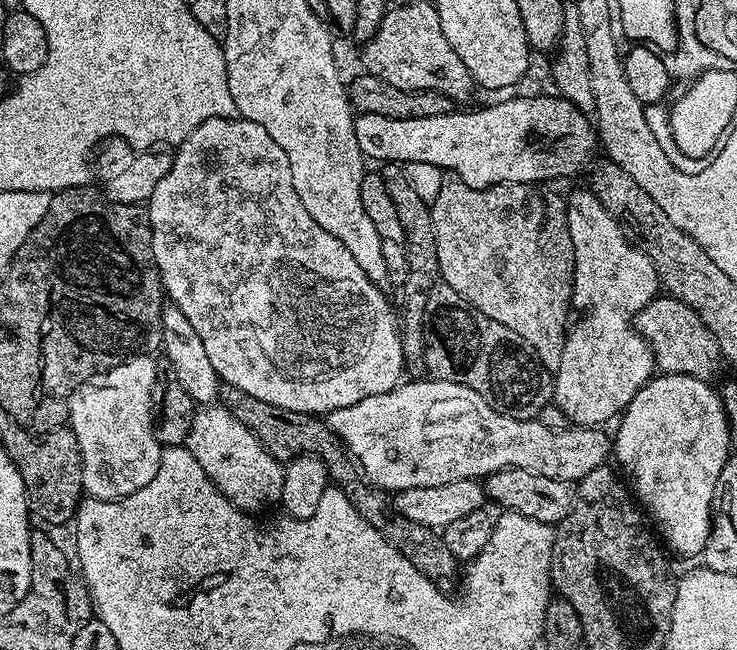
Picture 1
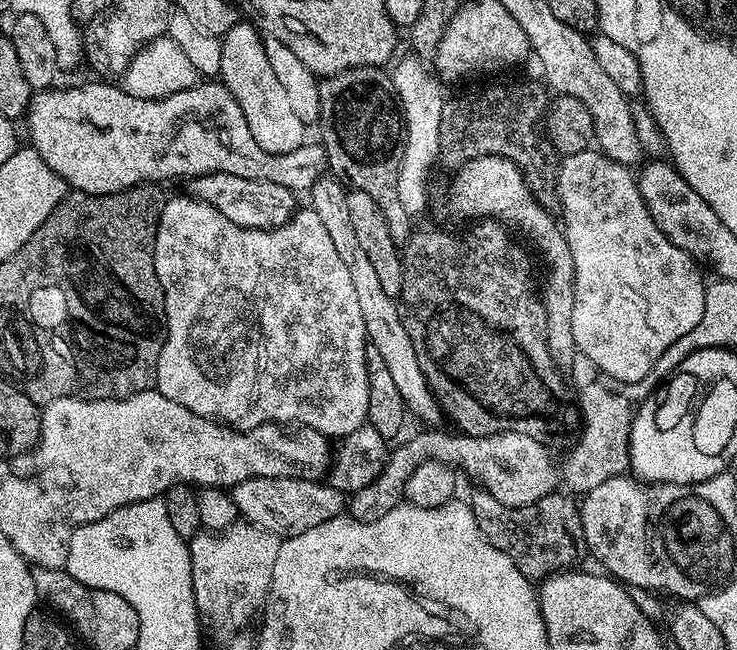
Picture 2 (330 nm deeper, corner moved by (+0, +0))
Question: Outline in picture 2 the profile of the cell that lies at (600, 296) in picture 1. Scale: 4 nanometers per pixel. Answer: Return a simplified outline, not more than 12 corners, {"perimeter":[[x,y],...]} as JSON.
{"perimeter":[[559,164],[574,342],[638,382],[702,322],[701,265],[629,165]]}

